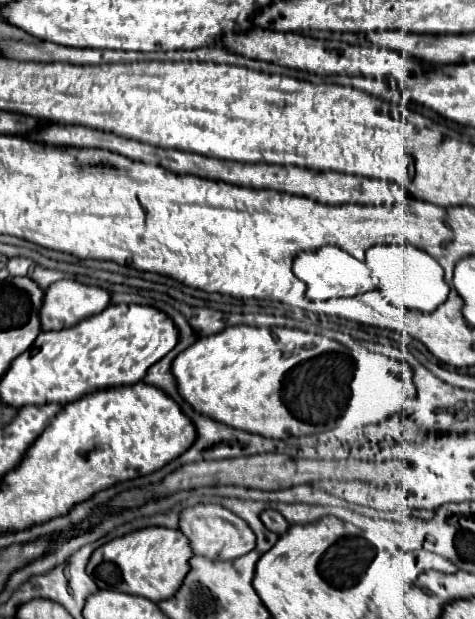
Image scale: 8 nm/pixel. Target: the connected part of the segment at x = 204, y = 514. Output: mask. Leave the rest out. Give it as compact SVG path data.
M196 504L192 508L184 508L180 512L178 528L188 538L194 554L206 556L212 560L234 560L256 548L256 536L250 530L250 526L242 524L238 516L234 516L232 512L226 512L226 508L218 504Z

